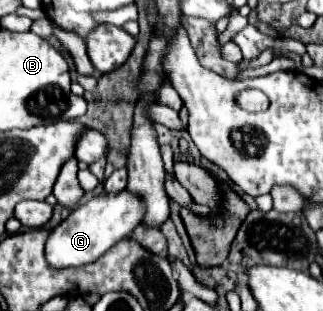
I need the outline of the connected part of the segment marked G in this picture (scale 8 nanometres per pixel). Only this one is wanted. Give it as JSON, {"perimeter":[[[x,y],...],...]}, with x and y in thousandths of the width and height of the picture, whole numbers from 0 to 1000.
{"perimeter":[[[381,608],[375,621],[337,621],[337,633],[325,633],[325,621],[307,621],[269,653],[245,659],[232,678],[220,678],[220,691],[164,736],[139,788],[139,826],[152,852],[176,865],[288,846],[337,794],[387,768],[437,717],[443,691],[449,646],[437,646],[437,633],[424,633],[418,621],[399,621],[399,608]]]}

